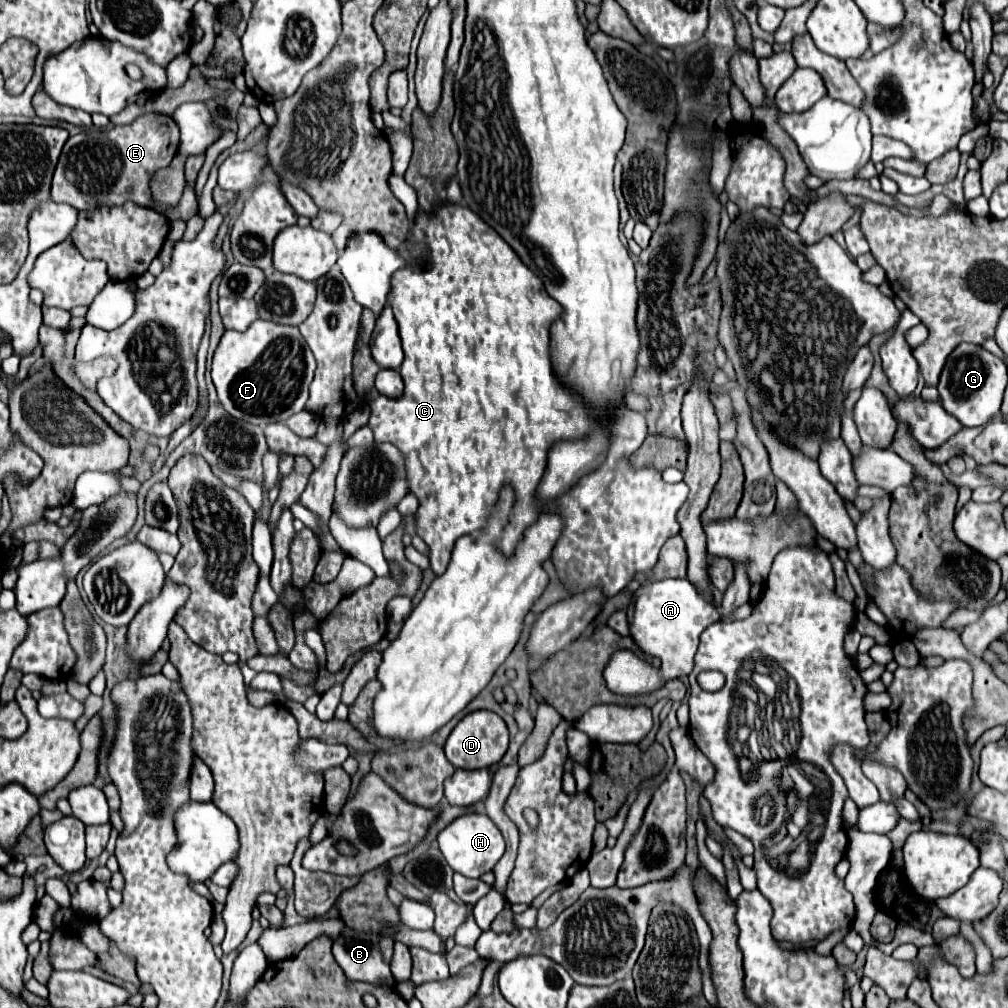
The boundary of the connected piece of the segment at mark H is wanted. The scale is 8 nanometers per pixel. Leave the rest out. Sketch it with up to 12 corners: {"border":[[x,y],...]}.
{"border":[[485,812],[455,818],[437,834],[447,864],[467,878],[505,854]]}

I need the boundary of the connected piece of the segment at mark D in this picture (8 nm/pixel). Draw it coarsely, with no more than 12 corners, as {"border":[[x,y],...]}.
{"border":[[491,710],[467,714],[445,742],[455,768],[497,764],[509,730]]}

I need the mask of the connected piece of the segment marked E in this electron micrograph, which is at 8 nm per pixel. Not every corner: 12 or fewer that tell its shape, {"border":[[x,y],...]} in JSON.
{"border":[[163,114],[65,142],[51,200],[169,212],[151,178],[179,128]]}

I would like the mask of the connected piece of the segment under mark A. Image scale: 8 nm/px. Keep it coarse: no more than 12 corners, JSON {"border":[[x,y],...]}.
{"border":[[687,578],[643,584],[627,608],[635,644],[667,678],[695,666],[719,608]]}

